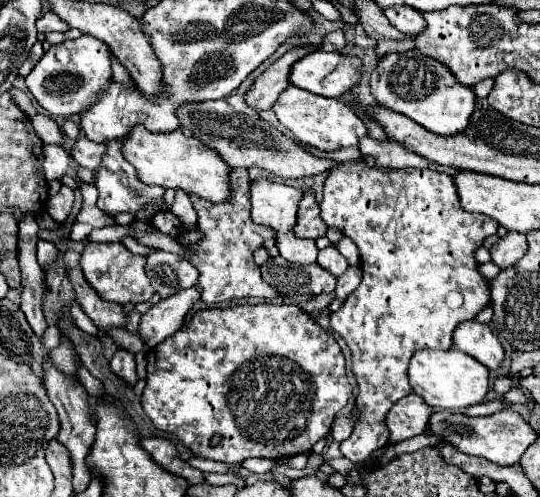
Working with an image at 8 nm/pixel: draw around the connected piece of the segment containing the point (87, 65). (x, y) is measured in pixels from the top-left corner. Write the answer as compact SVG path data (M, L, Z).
M81 35L73 41L63 41L51 45L51 49L41 57L33 71L25 77L25 83L37 103L49 113L59 117L73 117L87 111L95 101L99 91L107 91L111 73L113 51L93 35Z

